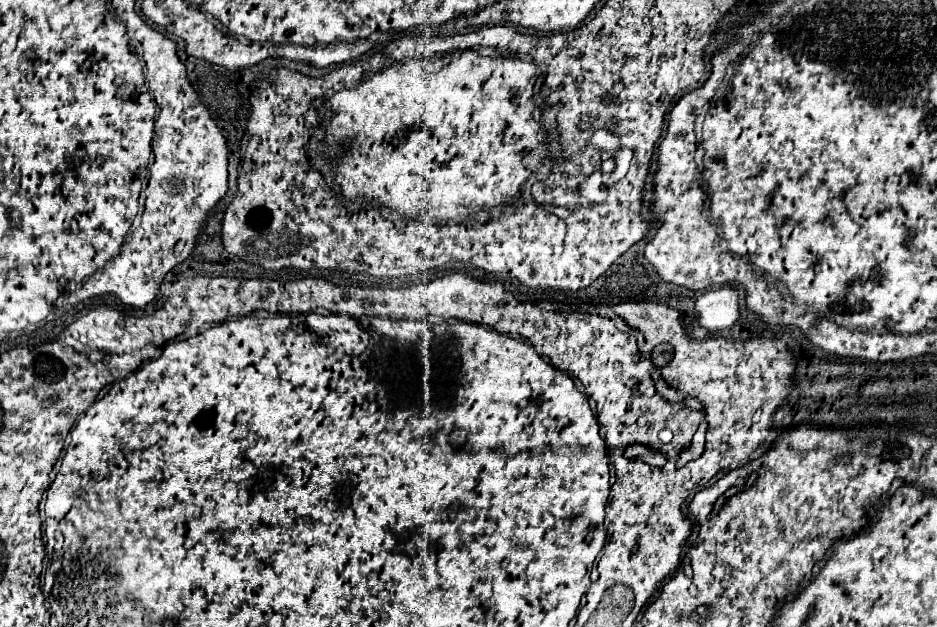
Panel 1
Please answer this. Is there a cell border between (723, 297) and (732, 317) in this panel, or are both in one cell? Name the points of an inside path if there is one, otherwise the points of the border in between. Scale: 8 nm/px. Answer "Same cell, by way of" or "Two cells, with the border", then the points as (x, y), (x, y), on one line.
Same cell, by way of (732, 306)

